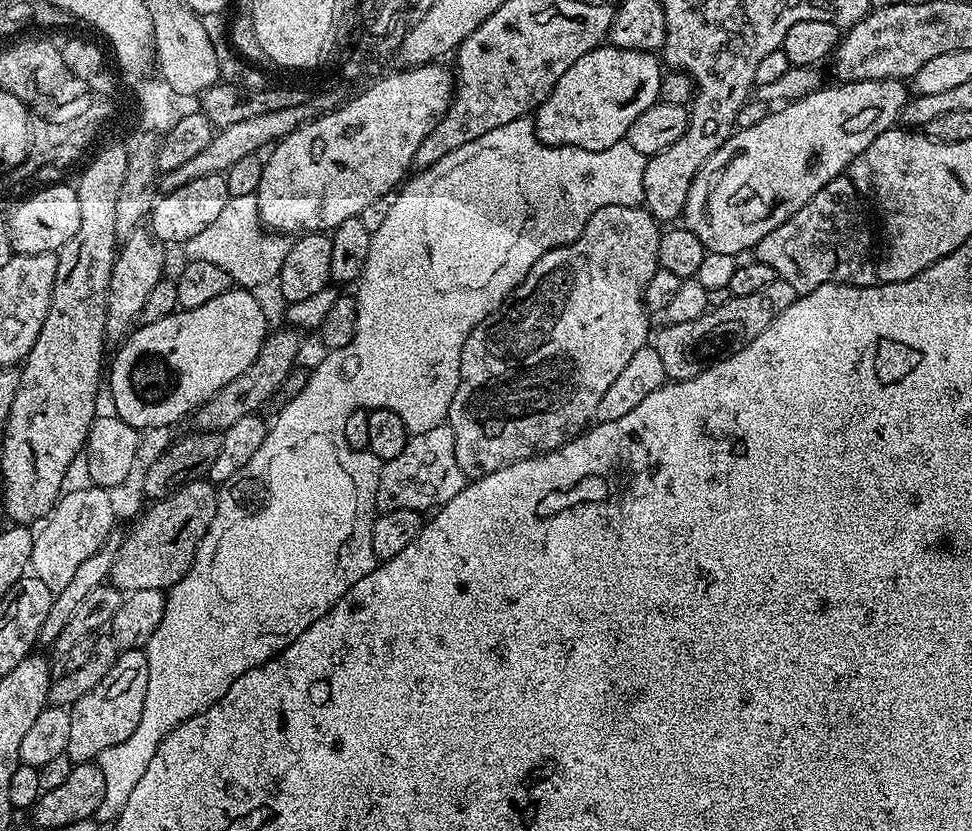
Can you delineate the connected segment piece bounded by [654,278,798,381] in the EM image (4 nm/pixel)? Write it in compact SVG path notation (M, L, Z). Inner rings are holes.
M778 278L755 294L733 296L730 302L726 302L726 306L709 308L706 314L702 314L702 318L694 322L665 323L664 329L657 336L655 333L654 347L662 358L662 367L666 370L668 380L694 378L725 356L742 350L742 346L754 342L754 338L758 338L758 334L762 334L762 330L766 330L766 326L770 326L770 322L774 322L774 318L778 318L778 314L782 314L782 310L793 303L797 295L790 282Z

